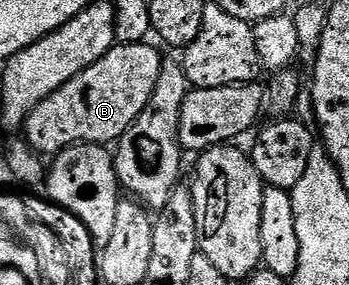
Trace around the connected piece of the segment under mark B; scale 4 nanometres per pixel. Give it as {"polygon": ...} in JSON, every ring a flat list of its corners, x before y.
{"polygon":[[150,42,115,43,104,58,64,82,60,90,48,94,48,98,28,114,24,125,25,143,39,156,53,158,74,144,110,146,121,140,144,106,148,106,152,90,156,90,156,78,160,78,164,56,152,45]]}

